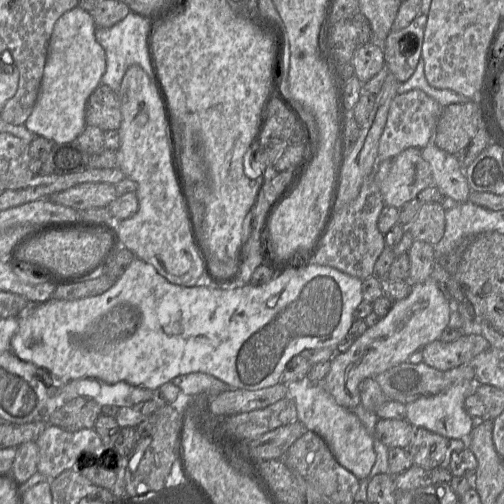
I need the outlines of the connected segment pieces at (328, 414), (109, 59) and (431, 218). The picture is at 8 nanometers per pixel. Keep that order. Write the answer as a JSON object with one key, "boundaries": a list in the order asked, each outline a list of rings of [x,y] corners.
{"boundaries":[[[[307,377],[288,383],[287,396],[296,404],[298,421],[324,439],[341,466],[359,480],[369,476],[376,461],[373,439],[353,412],[339,405],[322,384],[313,383]]],[[[130,12],[123,20],[110,28],[96,28],[95,39],[103,48],[106,56],[106,70],[102,76],[101,84],[117,92],[127,69],[138,65],[151,79],[151,68],[148,57],[150,43],[147,36],[148,22],[137,14]]],[[[422,203],[414,221],[406,227],[413,241],[436,245],[445,232],[445,208],[440,203]]]]}

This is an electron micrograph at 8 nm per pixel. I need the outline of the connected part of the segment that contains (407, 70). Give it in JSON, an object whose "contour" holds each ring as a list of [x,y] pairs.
{"contour":[[[420,13],[407,27],[391,30],[383,42],[385,65],[400,83],[413,75],[421,60],[426,22],[427,14]]]}

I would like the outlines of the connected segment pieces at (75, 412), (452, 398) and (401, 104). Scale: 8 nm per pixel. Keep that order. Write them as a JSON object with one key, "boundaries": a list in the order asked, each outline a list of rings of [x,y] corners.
{"boundaries":[[[[77,397],[57,408],[48,418],[48,424],[70,432],[91,429],[101,415],[101,407],[91,398]]],[[[472,381],[462,382],[438,394],[422,396],[405,404],[406,420],[415,428],[425,428],[431,432],[451,439],[467,439],[472,433],[474,419],[464,410],[465,398],[473,392],[476,384]]],[[[420,89],[397,94],[391,101],[387,121],[379,140],[378,162],[395,157],[410,147],[422,149],[433,141],[442,109],[436,100]]]]}

